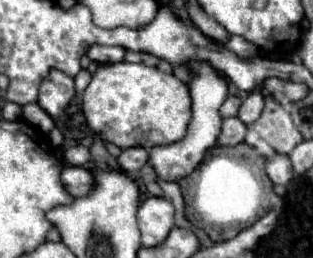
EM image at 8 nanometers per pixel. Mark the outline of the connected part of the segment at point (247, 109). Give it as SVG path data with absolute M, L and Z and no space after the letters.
M252 91L252 93L244 99L238 117L240 117L246 125L252 125L252 123L260 117L262 107L264 107L264 97L262 97L262 93L260 93L260 91Z

